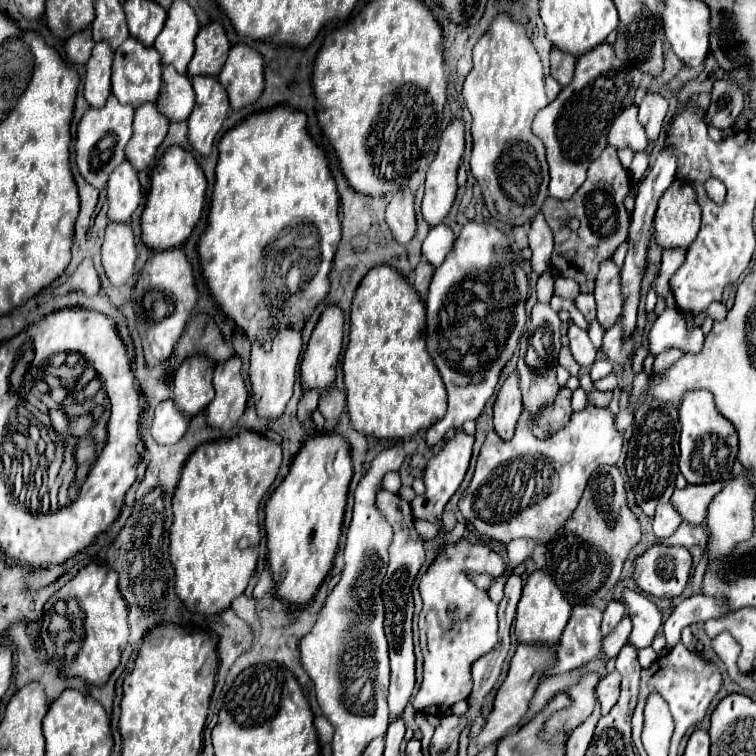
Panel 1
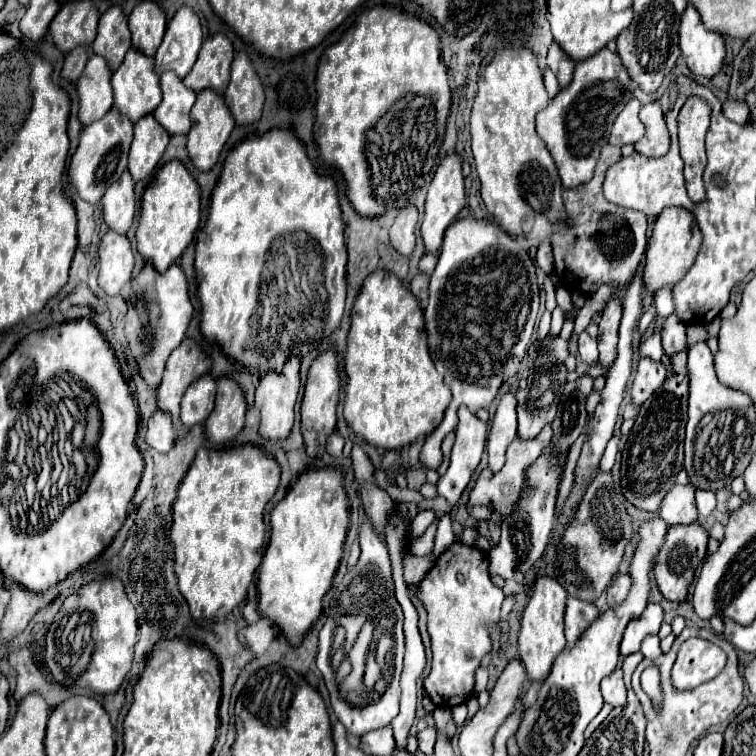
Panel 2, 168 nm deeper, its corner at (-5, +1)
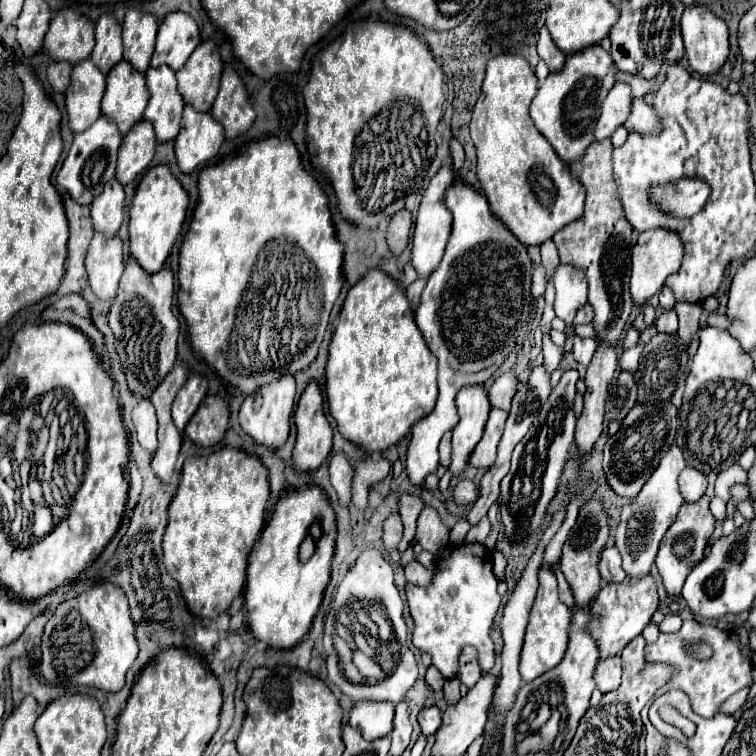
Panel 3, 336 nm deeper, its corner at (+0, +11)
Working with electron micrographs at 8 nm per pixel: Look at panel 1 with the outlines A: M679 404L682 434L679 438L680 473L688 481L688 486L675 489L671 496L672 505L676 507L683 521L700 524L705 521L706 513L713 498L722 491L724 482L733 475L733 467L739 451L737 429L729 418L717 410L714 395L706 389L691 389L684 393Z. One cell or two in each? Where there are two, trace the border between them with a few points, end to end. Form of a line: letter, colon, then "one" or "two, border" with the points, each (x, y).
A: two, border (723, 483), (714, 481), (688, 484)

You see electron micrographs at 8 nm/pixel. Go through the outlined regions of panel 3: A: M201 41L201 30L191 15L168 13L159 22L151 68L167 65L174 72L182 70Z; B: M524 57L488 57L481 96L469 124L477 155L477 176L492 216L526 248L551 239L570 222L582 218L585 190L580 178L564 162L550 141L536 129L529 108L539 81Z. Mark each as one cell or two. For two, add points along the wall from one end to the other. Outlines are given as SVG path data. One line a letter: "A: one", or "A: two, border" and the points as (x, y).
A: one
B: one

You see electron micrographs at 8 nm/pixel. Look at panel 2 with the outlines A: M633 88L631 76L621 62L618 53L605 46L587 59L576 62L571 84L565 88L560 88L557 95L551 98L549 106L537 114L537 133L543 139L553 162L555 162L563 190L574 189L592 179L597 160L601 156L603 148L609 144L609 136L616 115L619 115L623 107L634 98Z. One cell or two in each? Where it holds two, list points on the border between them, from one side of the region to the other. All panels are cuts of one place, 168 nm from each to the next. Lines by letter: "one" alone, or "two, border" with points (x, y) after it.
A: one

